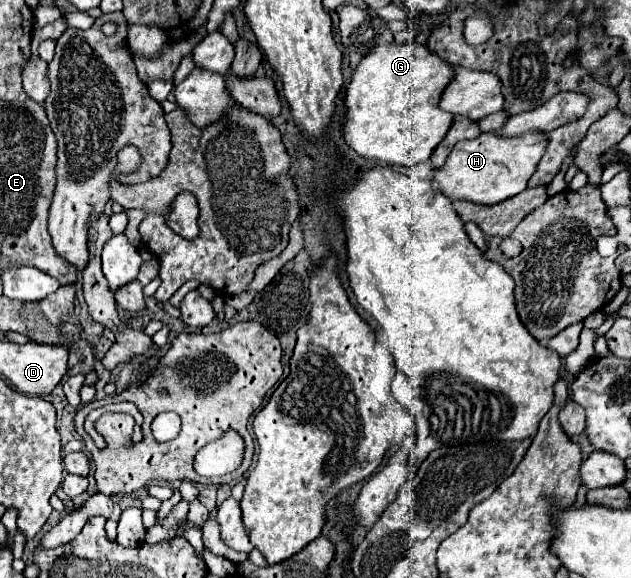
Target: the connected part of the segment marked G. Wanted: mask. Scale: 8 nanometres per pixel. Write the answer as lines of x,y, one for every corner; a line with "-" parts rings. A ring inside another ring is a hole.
407,43
407,45
385,45
375,47
371,53
367,53
359,65
353,71
353,77
345,89
345,121
343,121
343,139
345,143
359,153
365,159
377,159
385,163
415,167
423,161
427,161
433,153
433,149
443,141
445,133
451,127
453,117
439,109
437,101
441,97
441,91
447,87
449,79
453,77
453,67
445,63
441,57
433,55
425,45

